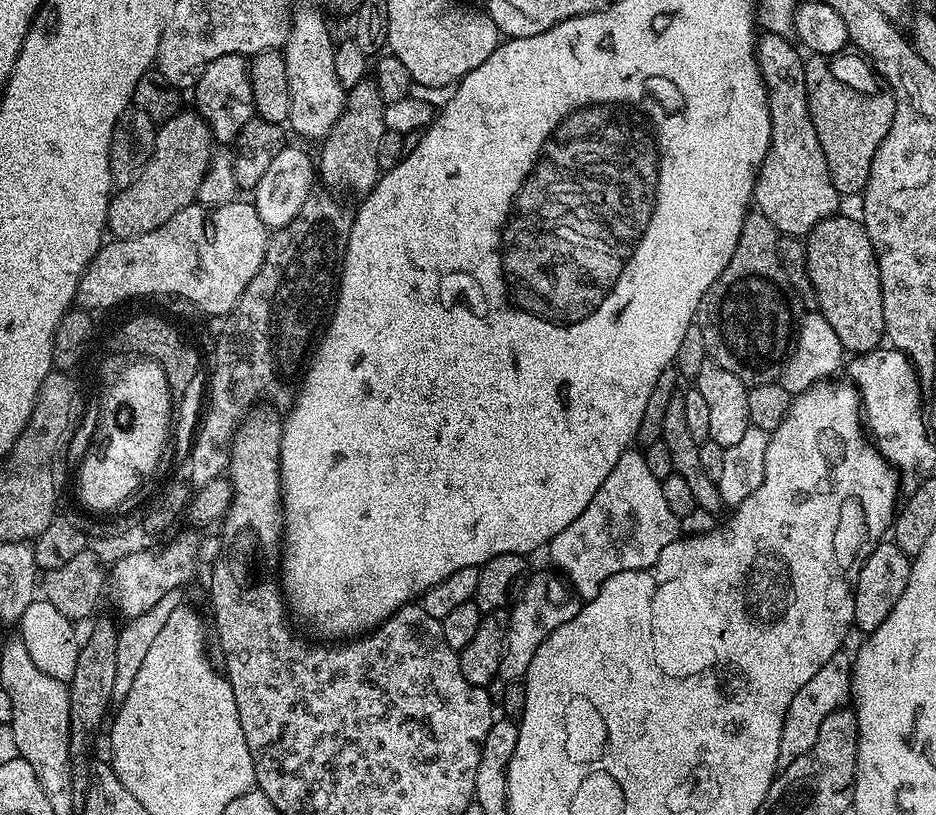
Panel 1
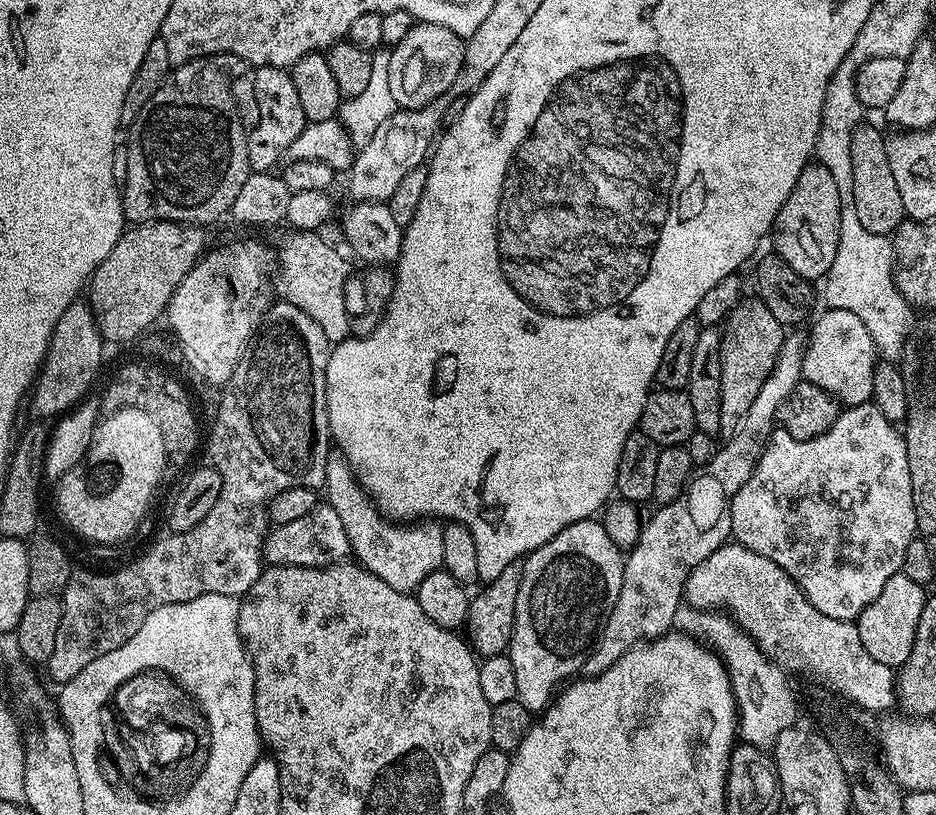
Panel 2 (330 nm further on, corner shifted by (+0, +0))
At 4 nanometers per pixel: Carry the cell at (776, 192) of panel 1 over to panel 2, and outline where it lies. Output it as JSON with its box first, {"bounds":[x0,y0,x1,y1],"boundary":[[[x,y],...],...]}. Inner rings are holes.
{"bounds":[770,162,840,282],"boundary":[[[809,162],[798,174],[798,182],[786,198],[782,210],[776,215],[776,223],[770,233],[770,244],[774,247],[775,255],[781,256],[797,274],[802,274],[802,278],[813,282],[823,281],[828,275],[830,266],[834,262],[834,254],[838,254],[838,242],[840,241],[840,199],[838,198],[838,185],[834,183],[834,178],[826,166],[818,162]]]}

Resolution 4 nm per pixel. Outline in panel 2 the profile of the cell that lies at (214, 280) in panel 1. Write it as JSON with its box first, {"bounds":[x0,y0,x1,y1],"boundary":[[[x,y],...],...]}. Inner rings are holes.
{"bounds":[278,231,350,346],"boundary":[[[293,231],[292,236],[288,236],[278,248],[278,292],[285,301],[298,310],[310,314],[318,326],[322,326],[322,334],[326,334],[329,345],[335,346],[349,339],[350,320],[348,324],[348,300],[344,297],[344,287],[348,284],[348,264],[344,261],[344,256],[332,244],[327,244],[316,232],[297,232]]]}

